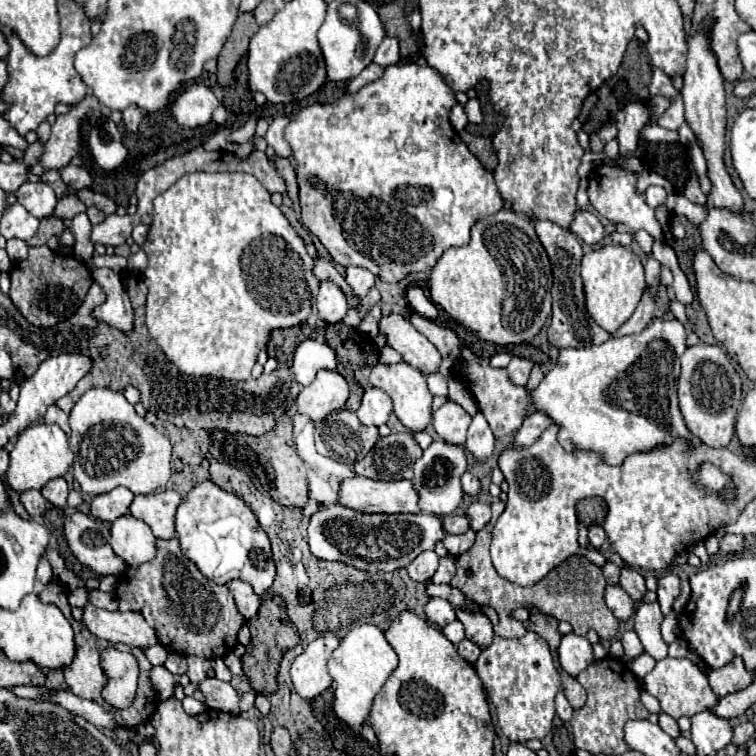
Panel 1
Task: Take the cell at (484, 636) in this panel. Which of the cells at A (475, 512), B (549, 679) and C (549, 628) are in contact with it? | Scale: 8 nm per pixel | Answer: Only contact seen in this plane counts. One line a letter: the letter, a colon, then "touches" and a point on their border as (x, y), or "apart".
A: apart
B: touches (490, 644)
C: apart

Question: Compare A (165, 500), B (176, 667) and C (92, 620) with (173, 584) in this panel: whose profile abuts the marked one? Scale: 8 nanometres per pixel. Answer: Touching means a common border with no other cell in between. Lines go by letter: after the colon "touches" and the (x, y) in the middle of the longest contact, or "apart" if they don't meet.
A: touches (166, 539)
B: touches (178, 654)
C: touches (145, 620)

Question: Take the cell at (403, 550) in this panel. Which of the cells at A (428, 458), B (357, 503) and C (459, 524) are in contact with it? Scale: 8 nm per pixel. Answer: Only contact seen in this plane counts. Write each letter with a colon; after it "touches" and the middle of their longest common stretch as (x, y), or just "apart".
A: touches (431, 514)
B: touches (374, 513)
C: touches (442, 526)

